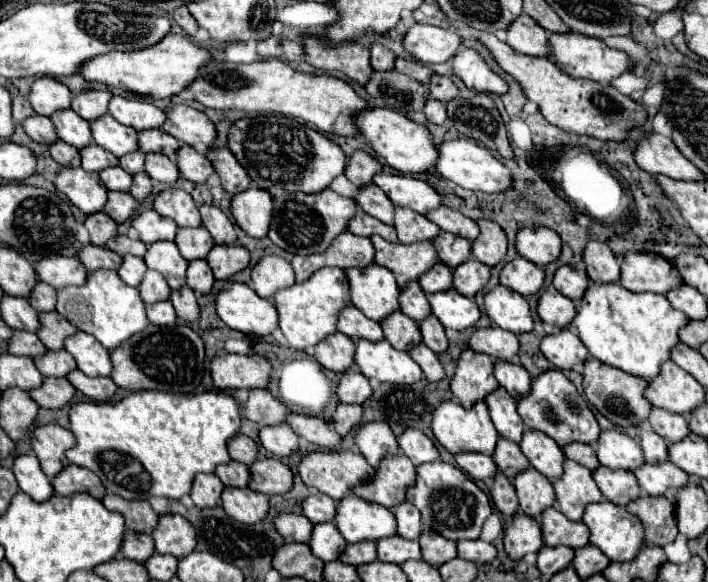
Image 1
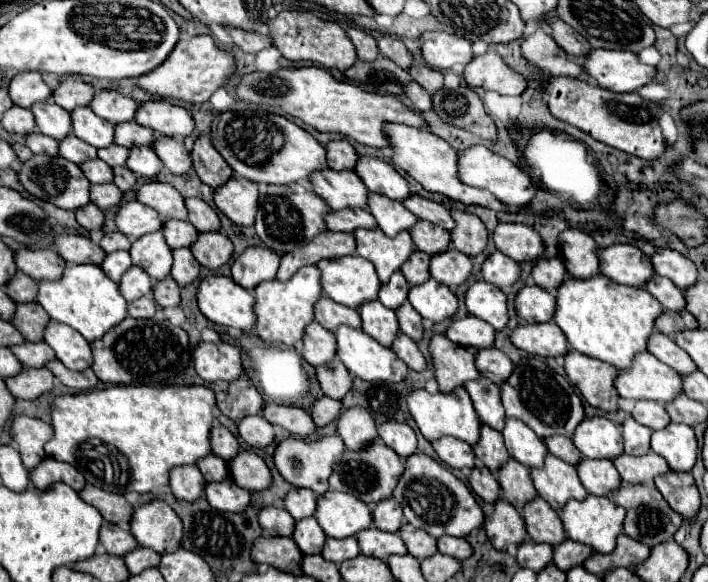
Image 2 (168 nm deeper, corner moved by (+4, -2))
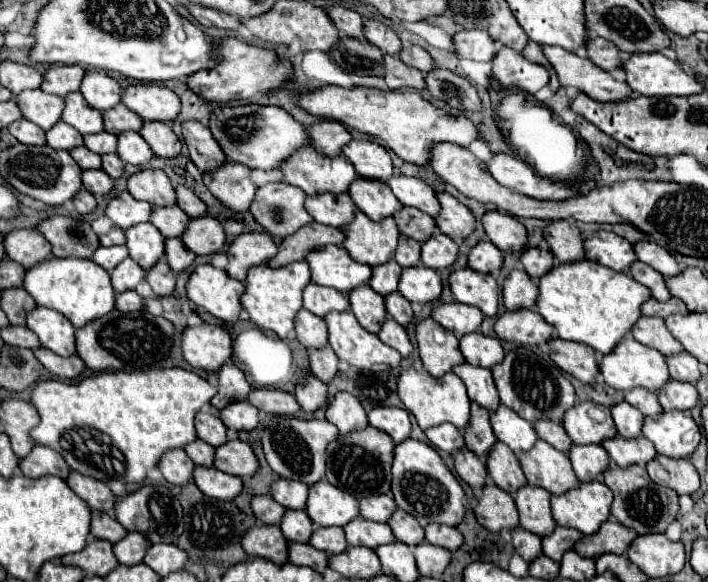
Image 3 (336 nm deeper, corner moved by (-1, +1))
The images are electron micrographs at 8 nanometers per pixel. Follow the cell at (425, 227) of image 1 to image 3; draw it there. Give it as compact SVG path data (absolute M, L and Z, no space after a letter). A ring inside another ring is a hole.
M357 178L349 186L347 194L357 204L357 208L375 222L381 218L393 216L393 212L401 210L401 202L393 196L391 188L385 182Z

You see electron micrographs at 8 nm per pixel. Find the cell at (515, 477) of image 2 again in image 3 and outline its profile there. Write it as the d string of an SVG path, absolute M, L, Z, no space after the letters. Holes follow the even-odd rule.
M499 440L493 444L491 452L487 454L485 466L489 478L509 494L515 494L521 486L527 484L527 478L519 466L515 452L509 446L501 444Z

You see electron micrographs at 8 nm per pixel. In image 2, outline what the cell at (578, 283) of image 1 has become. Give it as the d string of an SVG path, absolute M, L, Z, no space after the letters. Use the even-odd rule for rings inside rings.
M560 257L540 259L532 269L532 277L538 287L546 289L548 293L556 293L556 287L560 287L560 283L568 277L568 271Z

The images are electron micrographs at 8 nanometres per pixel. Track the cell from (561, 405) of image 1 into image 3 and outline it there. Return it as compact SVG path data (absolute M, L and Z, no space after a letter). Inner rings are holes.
M519 346L507 352L505 358L491 368L491 372L501 402L529 422L535 420L561 422L563 414L571 406L575 406L575 390L571 382L561 374L557 366L553 366L549 354L539 346Z

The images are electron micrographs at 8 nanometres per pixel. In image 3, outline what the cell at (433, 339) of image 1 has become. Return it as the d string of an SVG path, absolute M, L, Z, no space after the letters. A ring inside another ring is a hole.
M391 292L389 296L385 296L385 310L391 318L395 318L401 326L407 326L413 320L413 310L411 310L411 302L405 300L399 292Z

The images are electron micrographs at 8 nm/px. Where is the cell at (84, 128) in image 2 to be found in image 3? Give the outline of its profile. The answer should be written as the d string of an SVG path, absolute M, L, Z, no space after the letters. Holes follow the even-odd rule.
M73 92L65 96L65 108L63 108L61 120L77 128L81 134L95 134L103 130L101 112L97 112L95 108L89 108L81 92Z

